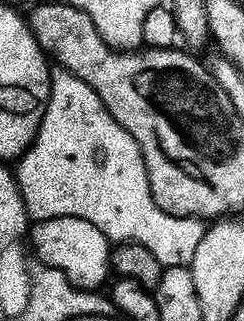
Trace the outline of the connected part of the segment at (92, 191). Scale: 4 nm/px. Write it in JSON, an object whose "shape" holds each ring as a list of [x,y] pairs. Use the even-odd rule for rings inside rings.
{"shape":[[[51,71],[46,113],[36,138],[17,161],[16,179],[24,198],[26,215],[31,221],[65,216],[84,218],[84,222],[92,222],[92,226],[96,226],[96,230],[103,232],[111,242],[135,240],[148,246],[148,250],[152,250],[152,254],[156,254],[156,258],[160,258],[160,262],[167,268],[189,265],[192,254],[196,254],[196,246],[200,246],[203,221],[193,216],[173,216],[156,206],[148,186],[148,174],[140,146],[132,134],[128,134],[128,130],[124,130],[124,126],[120,126],[120,122],[108,114],[104,102],[100,102],[92,86],[80,82],[80,78],[68,71]]]}

